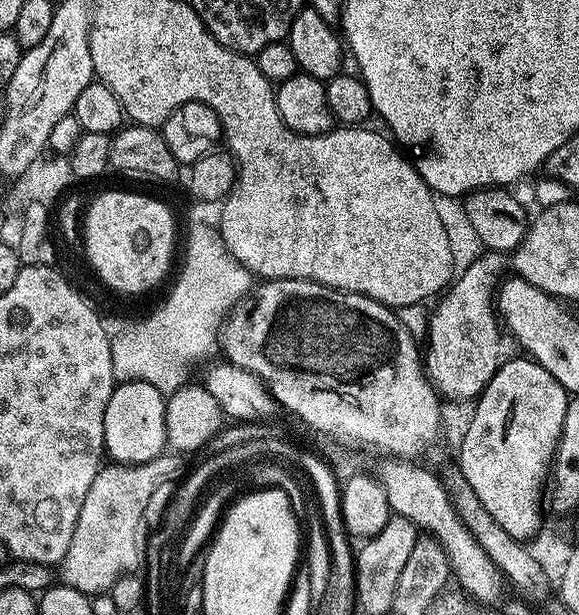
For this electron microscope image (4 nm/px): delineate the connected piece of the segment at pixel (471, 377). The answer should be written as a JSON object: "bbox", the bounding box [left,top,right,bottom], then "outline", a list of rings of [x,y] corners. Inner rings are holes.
{"bbox":[425,251,507,401],"outline":[[[482,251],[478,260],[458,275],[436,301],[437,309],[432,309],[427,337],[429,356],[427,352],[425,364],[429,378],[443,396],[476,401],[503,363],[495,289],[499,284],[497,271],[504,264],[507,264],[506,253]]]}

